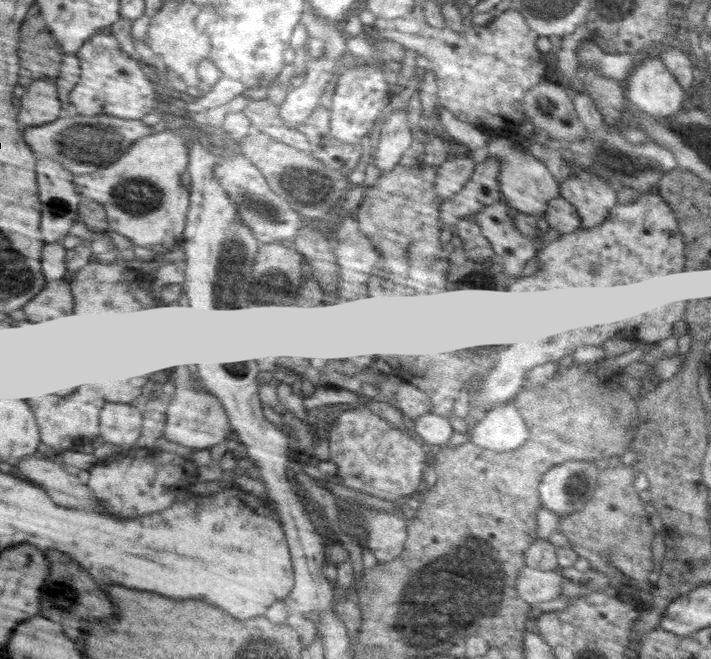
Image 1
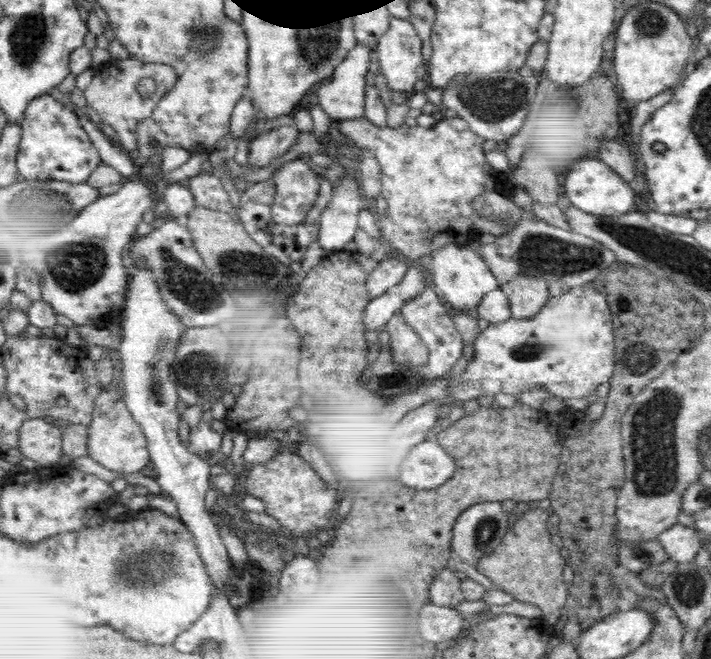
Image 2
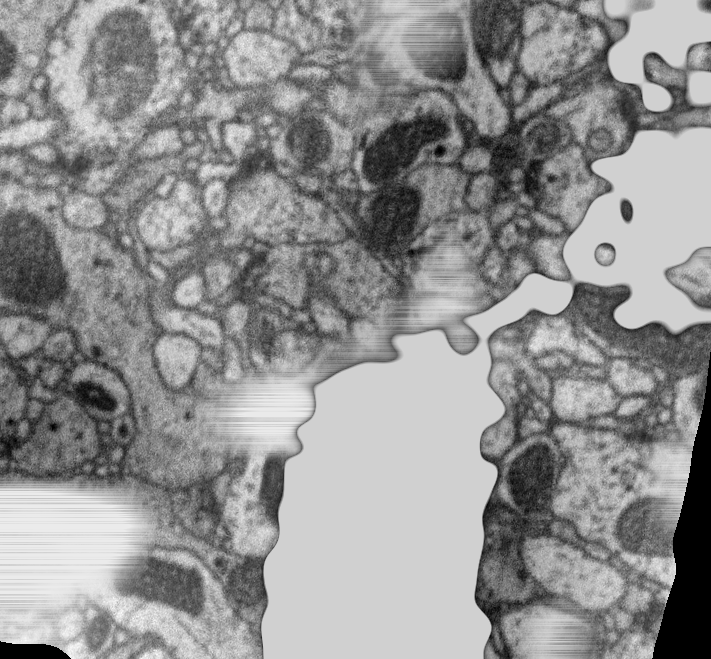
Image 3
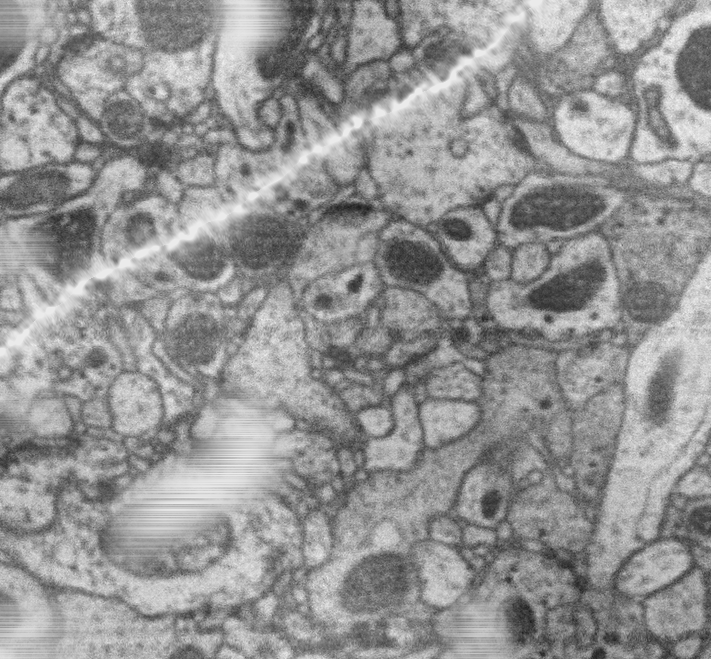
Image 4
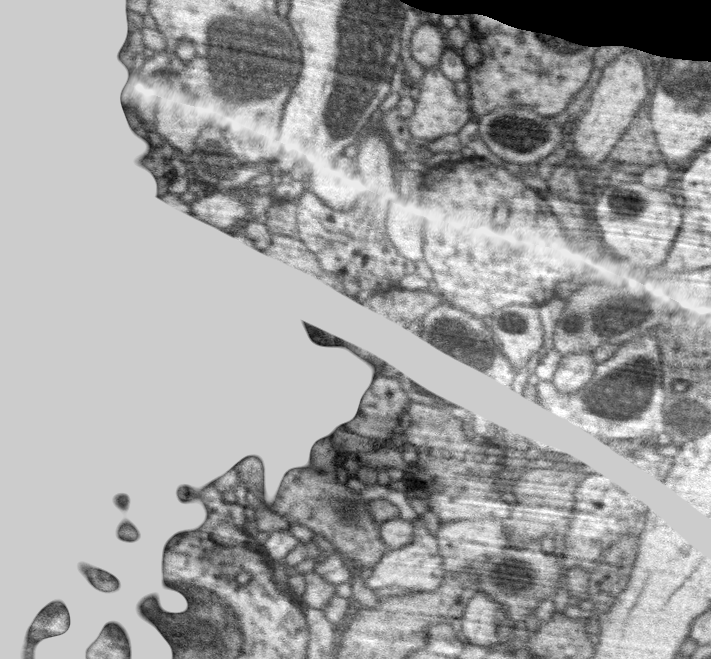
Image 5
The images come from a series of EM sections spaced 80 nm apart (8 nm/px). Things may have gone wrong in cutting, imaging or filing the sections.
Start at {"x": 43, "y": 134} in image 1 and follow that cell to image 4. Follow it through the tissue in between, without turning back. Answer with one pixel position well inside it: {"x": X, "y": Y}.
{"x": 41, "y": 191}

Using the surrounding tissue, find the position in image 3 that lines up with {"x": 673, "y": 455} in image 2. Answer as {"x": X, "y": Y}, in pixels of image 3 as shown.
{"x": 148, "y": 600}

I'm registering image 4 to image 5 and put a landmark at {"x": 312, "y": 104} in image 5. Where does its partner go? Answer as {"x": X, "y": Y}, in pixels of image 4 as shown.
{"x": 239, "y": 51}

